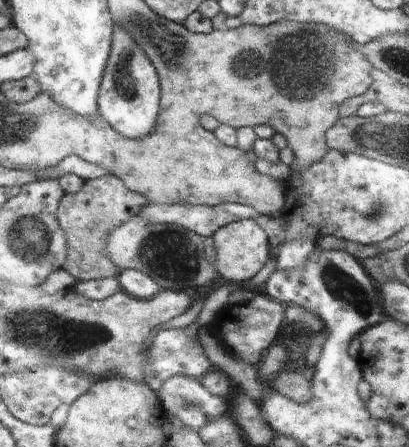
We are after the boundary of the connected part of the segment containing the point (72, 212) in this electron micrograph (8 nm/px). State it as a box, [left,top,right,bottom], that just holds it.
[58,173,146,282]

